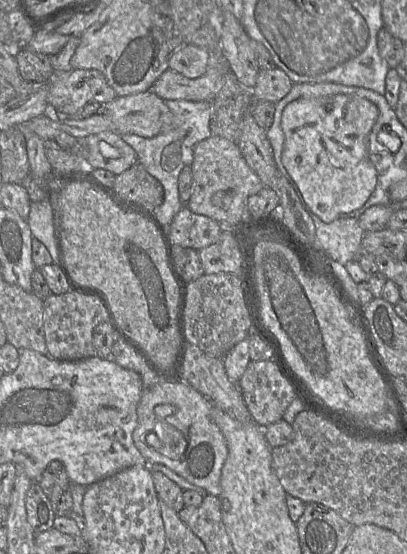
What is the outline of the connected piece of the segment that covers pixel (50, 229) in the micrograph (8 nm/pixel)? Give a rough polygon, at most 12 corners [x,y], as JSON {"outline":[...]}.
{"outline":[[49,200],[31,202],[27,218],[33,237],[59,265]]}

